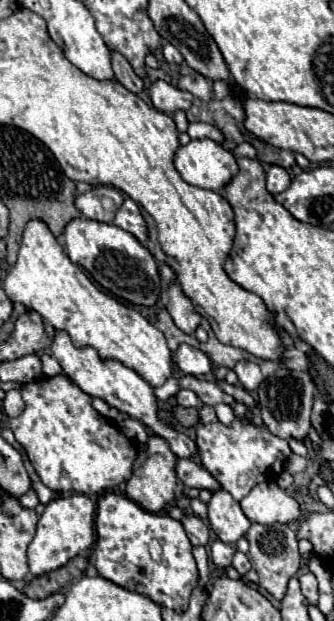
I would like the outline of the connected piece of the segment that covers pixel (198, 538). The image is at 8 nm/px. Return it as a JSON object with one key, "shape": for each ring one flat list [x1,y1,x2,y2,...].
{"shape":[[184,516,182,524,186,528,186,534,190,538,190,542,196,546,206,546,210,542,210,528,206,522,202,522,198,516]]}

